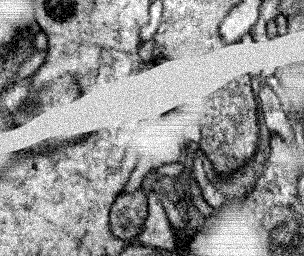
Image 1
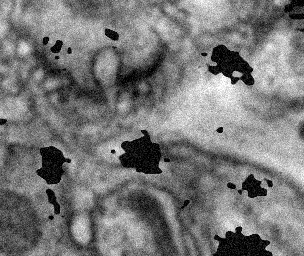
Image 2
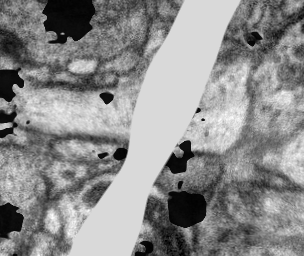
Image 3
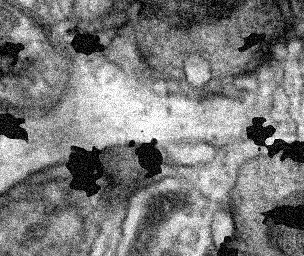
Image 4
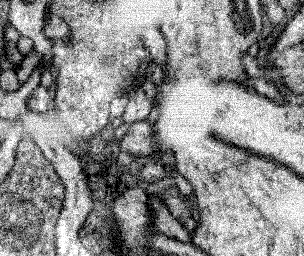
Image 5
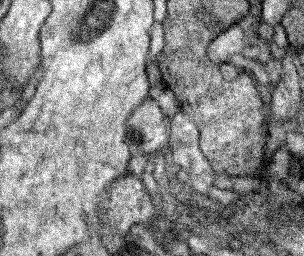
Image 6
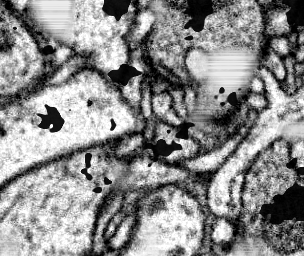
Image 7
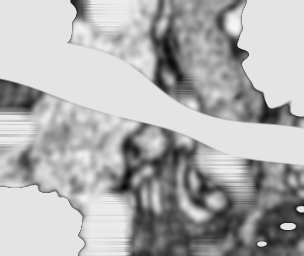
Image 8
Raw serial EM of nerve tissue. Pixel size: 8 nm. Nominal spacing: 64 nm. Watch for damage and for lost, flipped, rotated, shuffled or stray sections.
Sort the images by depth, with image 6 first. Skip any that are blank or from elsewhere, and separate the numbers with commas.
6, 8, 1, 5, 7, 2, 4, 3

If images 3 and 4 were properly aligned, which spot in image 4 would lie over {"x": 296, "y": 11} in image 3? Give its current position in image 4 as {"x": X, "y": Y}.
{"x": 25, "y": 5}

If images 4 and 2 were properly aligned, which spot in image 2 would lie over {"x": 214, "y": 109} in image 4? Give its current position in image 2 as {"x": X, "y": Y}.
{"x": 89, "y": 109}

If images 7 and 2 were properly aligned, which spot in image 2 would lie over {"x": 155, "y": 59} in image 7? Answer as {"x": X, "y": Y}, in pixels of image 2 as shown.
{"x": 148, "y": 59}

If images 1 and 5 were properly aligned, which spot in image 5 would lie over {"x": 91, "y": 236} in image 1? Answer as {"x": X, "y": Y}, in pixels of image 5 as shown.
{"x": 214, "y": 230}

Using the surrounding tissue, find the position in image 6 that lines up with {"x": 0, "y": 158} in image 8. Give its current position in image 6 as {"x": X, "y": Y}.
{"x": 9, "y": 128}

